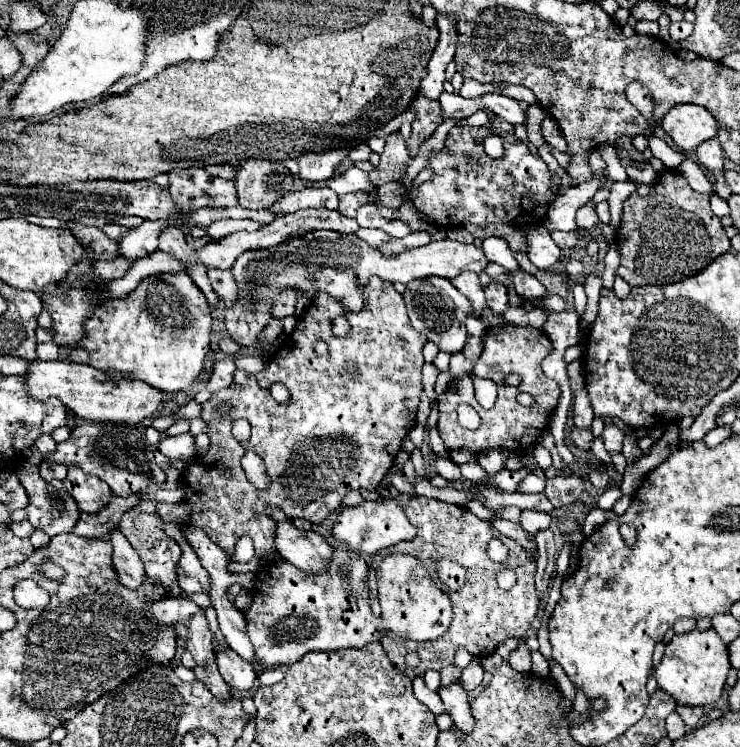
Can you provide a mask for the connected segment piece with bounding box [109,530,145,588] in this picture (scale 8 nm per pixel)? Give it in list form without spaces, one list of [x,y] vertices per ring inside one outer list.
[[[113,530],[109,536],[109,542],[113,546],[113,566],[119,574],[121,584],[125,584],[127,588],[141,586],[145,578],[145,568],[137,552],[129,546],[127,538],[119,530]]]

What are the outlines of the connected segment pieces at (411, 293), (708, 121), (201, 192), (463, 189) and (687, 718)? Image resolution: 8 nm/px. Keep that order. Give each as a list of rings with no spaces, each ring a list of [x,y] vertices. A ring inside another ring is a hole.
[[[423,278],[417,282],[409,282],[403,294],[403,300],[407,304],[407,314],[411,318],[413,328],[425,334],[429,342],[437,344],[441,350],[449,354],[457,353],[465,346],[465,340],[467,340],[465,320],[467,316],[473,314],[473,306],[449,280]]]
[[[677,104],[661,120],[661,128],[679,150],[695,150],[701,142],[717,136],[717,122],[709,110],[695,104]]]
[[[187,168],[169,172],[169,192],[179,210],[191,212],[199,208],[229,208],[237,206],[237,186],[233,180],[223,180],[209,174],[205,168]]]
[[[455,126],[445,138],[441,152],[429,158],[427,168],[433,170],[433,178],[419,186],[413,206],[431,218],[437,228],[455,228],[465,224],[511,224],[531,226],[539,224],[547,216],[549,204],[555,200],[553,176],[541,156],[531,154],[525,142],[515,134],[503,134],[503,156],[491,158],[483,150],[483,140],[493,136],[489,126]],[[473,158],[473,162],[469,162]]]
[[[677,706],[677,714],[683,718],[683,722],[689,726],[689,728],[695,728],[699,722],[701,722],[701,718],[705,716],[705,708],[703,706]]]

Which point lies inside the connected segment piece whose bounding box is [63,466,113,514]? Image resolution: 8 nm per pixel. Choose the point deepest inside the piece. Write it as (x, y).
(91, 494)

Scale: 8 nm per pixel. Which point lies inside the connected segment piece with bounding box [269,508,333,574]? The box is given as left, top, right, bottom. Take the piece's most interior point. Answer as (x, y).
(307, 550)

